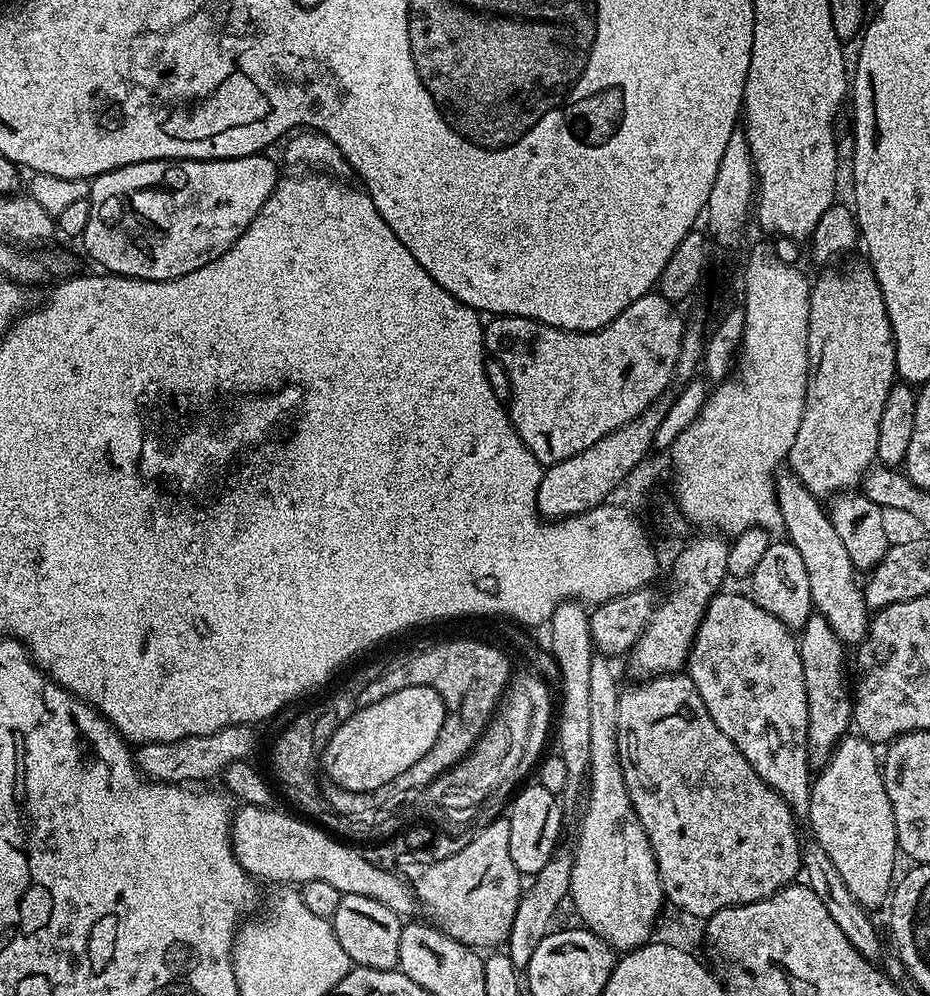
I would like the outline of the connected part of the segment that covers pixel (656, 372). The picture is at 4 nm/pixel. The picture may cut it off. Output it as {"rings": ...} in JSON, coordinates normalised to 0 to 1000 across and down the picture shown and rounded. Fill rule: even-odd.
{"rings":[[[702,291],[690,299],[686,299],[686,303],[673,307],[673,311],[669,311],[669,315],[665,315],[665,319],[660,319],[658,325],[653,325],[642,333],[610,333],[606,329],[597,329],[590,325],[560,317],[529,317],[526,320],[527,323],[524,322],[520,325],[520,348],[524,356],[530,361],[540,363],[540,367],[548,380],[551,397],[544,406],[546,419],[551,421],[551,427],[557,440],[561,440],[561,444],[568,449],[570,456],[574,456],[574,460],[582,468],[599,466],[609,460],[617,460],[617,456],[626,456],[626,452],[630,452],[630,448],[639,448],[639,444],[643,444],[643,440],[652,440],[652,436],[673,428],[682,420],[686,420],[686,416],[690,412],[699,409],[702,402],[719,393],[718,385],[724,385],[727,377],[727,364],[729,355],[733,351],[733,339],[738,328],[738,321],[727,314],[727,309],[728,306],[724,302],[711,297],[709,292]]]}

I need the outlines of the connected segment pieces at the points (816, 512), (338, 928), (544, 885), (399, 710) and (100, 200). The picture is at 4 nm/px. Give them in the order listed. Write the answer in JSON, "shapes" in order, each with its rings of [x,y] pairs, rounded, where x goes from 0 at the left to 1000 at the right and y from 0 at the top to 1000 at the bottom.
{"shapes":[[[[851,476],[835,477],[834,499],[843,521],[842,533],[847,534],[846,545],[862,556],[867,576],[871,576],[874,611],[890,622],[892,632],[909,649],[924,648],[933,635],[935,611],[929,602],[926,583],[920,583],[923,572],[914,564],[914,556],[910,556],[910,547],[905,540],[901,540],[901,532],[897,532],[887,507],[862,488],[857,478]]],[[[389,898],[367,899],[363,914],[359,914],[356,925],[363,946],[368,946],[368,954],[372,954],[380,969],[402,974],[419,974],[429,969],[428,946],[430,945],[432,924],[431,921],[424,918],[424,914],[415,914],[415,910],[411,910],[411,906],[402,906],[402,902],[389,902]]],[[[604,847],[599,850],[596,858],[592,859],[591,865],[587,867],[576,879],[571,888],[560,897],[557,914],[554,915],[553,926],[549,927],[548,938],[544,945],[544,955],[556,975],[565,975],[570,966],[571,959],[583,946],[583,942],[592,935],[592,926],[598,918],[600,909],[604,904],[610,903],[613,878],[616,876],[616,857],[614,850],[609,851]]],[[[437,689],[437,693],[428,693],[411,705],[402,705],[392,711],[384,710],[376,721],[359,733],[357,739],[352,740],[349,749],[346,751],[346,775],[354,780],[356,786],[362,787],[366,791],[371,791],[377,795],[401,795],[411,789],[418,787],[428,777],[441,773],[467,749],[471,741],[471,733],[475,733],[477,724],[477,706],[472,697],[462,689]]],[[[288,155],[261,157],[251,161],[158,161],[140,167],[131,167],[118,171],[114,175],[102,178],[97,185],[97,223],[92,223],[92,231],[88,238],[90,249],[109,265],[111,272],[126,277],[143,277],[145,281],[190,281],[209,271],[217,271],[226,263],[230,263],[243,251],[256,243],[256,239],[273,223],[277,211],[286,207],[286,199],[296,191],[299,184],[297,165]]]]}

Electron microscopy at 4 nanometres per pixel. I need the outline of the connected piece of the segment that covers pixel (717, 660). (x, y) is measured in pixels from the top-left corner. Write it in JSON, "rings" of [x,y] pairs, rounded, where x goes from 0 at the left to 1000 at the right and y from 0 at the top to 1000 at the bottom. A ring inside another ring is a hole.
{"rings":[[[775,593],[761,606],[759,616],[753,622],[751,629],[751,637],[744,646],[744,652],[740,658],[738,668],[738,678],[749,689],[751,695],[755,699],[755,705],[759,708],[760,716],[768,723],[768,727],[772,729],[772,733],[776,734],[781,740],[785,741],[798,758],[811,770],[812,775],[828,788],[828,790],[842,801],[849,809],[852,816],[857,822],[866,822],[870,817],[873,784],[873,768],[870,764],[868,731],[869,727],[869,707],[867,703],[867,682],[863,680],[862,661],[859,659],[859,646],[854,638],[853,632],[846,631],[841,624],[837,624],[837,620],[832,620],[832,616],[824,616],[824,612],[819,612],[819,608],[815,608],[809,602],[808,597],[800,596],[795,598],[791,594]]]}

